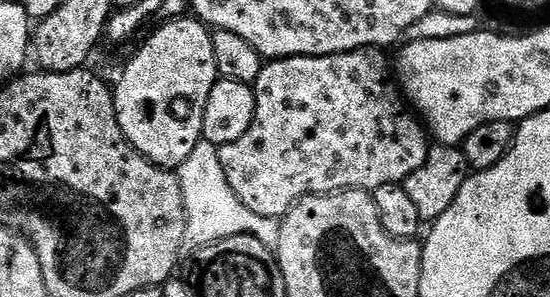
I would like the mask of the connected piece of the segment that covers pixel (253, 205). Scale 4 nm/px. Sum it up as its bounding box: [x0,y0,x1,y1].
[219,47,429,221]

